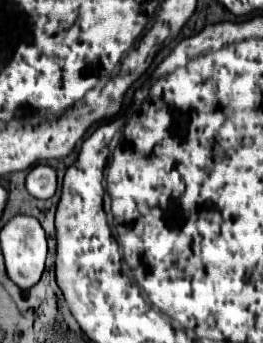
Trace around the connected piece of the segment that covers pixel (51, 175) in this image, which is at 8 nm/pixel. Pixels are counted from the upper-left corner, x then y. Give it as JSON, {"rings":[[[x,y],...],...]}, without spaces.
{"rings":[[[37,164],[31,168],[27,174],[27,190],[31,196],[47,200],[55,194],[57,190],[57,176],[55,170],[47,164]]]}

